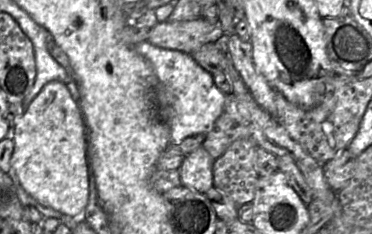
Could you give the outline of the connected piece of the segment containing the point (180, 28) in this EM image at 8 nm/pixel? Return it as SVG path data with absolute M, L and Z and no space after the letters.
M202 17L187 21L157 22L147 39L151 44L192 54L208 43L215 43L224 32L218 22L210 23Z

